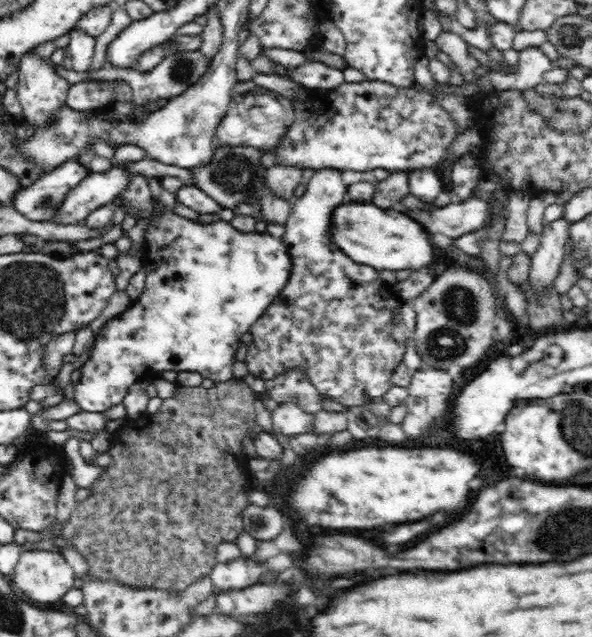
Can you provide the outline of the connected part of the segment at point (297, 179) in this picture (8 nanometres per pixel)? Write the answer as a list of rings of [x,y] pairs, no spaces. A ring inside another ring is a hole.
[[[273,165],[266,169],[264,183],[279,198],[292,198],[294,189],[304,180],[304,169],[298,166]]]

